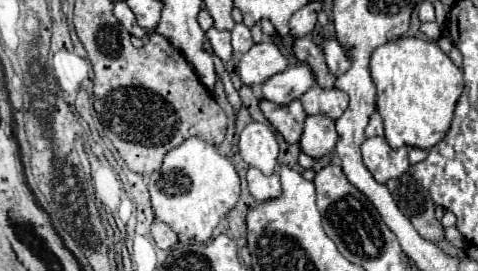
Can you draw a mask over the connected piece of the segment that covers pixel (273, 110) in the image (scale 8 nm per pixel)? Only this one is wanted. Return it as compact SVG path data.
M261 101L261 111L267 117L267 121L283 135L287 143L299 143L303 133L303 121L305 111L301 107L301 101L291 101L287 105L277 105L271 101Z

